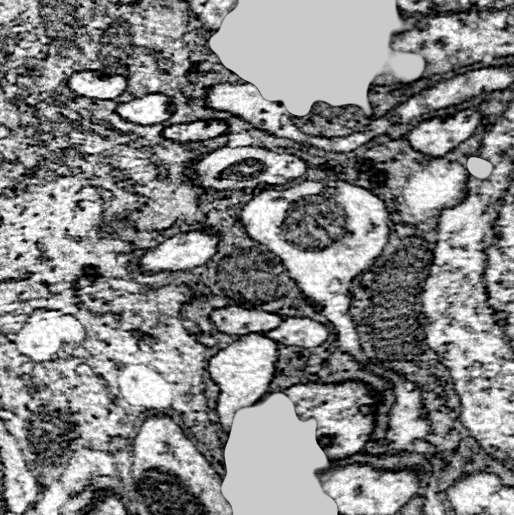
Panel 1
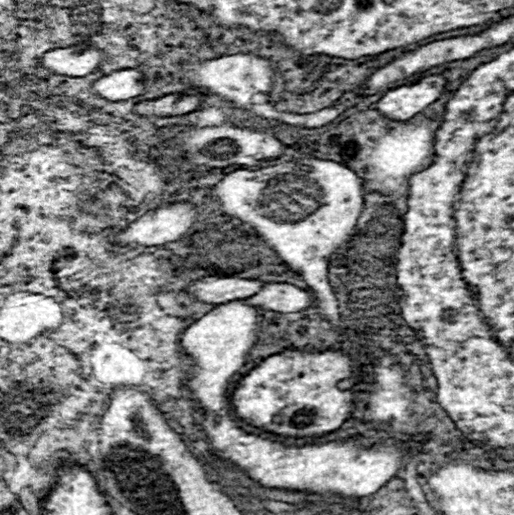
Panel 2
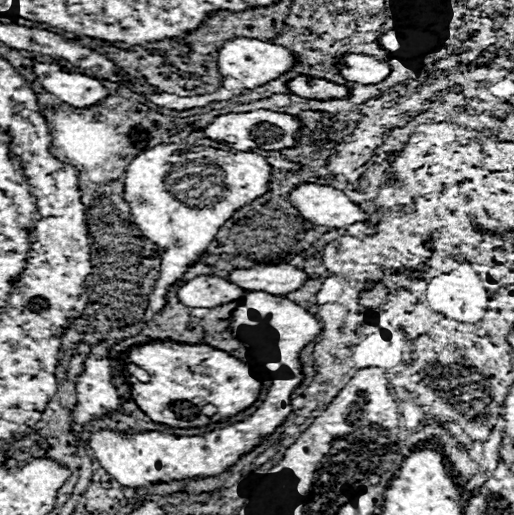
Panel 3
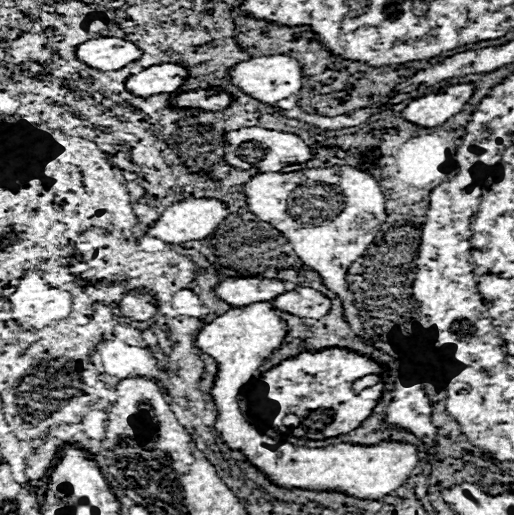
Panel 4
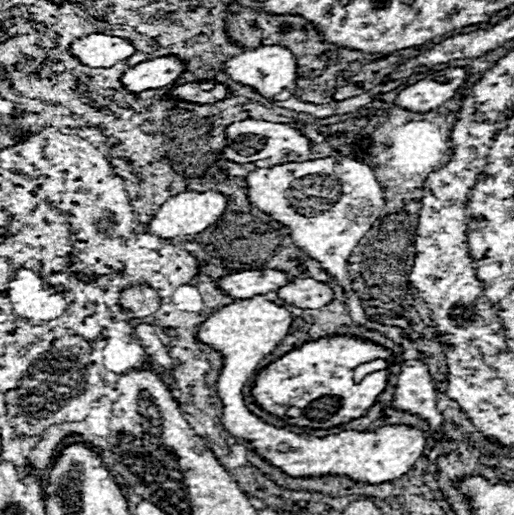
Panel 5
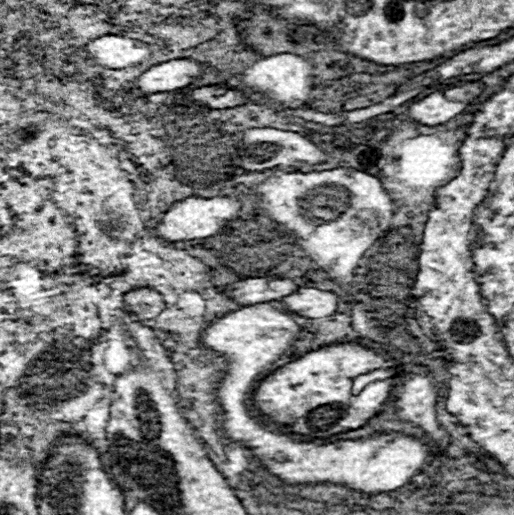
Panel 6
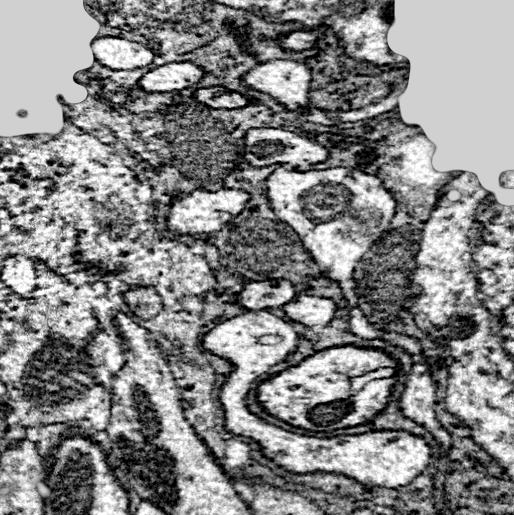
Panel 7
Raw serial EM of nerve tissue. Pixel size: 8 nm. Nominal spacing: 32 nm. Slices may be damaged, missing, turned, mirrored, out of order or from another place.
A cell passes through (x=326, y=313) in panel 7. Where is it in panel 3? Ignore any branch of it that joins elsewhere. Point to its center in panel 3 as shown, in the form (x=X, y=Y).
(x=205, y=293)

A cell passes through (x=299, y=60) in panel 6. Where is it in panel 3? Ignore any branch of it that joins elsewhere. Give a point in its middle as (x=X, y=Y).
(x=254, y=63)

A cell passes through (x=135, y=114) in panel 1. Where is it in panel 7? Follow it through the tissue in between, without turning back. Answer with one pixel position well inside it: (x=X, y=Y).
(x=176, y=76)

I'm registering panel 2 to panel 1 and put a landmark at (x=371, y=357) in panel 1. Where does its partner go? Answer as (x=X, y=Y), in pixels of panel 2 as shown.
(x=349, y=327)

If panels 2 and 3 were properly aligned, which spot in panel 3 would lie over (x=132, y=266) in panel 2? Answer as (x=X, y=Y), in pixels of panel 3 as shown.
(x=362, y=249)

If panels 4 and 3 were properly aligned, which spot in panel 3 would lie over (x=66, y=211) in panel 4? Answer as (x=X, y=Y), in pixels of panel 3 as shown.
(x=436, y=193)

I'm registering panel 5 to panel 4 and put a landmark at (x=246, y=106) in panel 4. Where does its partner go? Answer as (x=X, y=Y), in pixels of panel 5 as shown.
(x=237, y=99)

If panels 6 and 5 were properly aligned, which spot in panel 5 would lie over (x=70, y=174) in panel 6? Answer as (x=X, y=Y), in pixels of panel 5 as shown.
(x=63, y=173)

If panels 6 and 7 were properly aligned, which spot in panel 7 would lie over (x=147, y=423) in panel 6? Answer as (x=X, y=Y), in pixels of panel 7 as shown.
(x=146, y=423)

